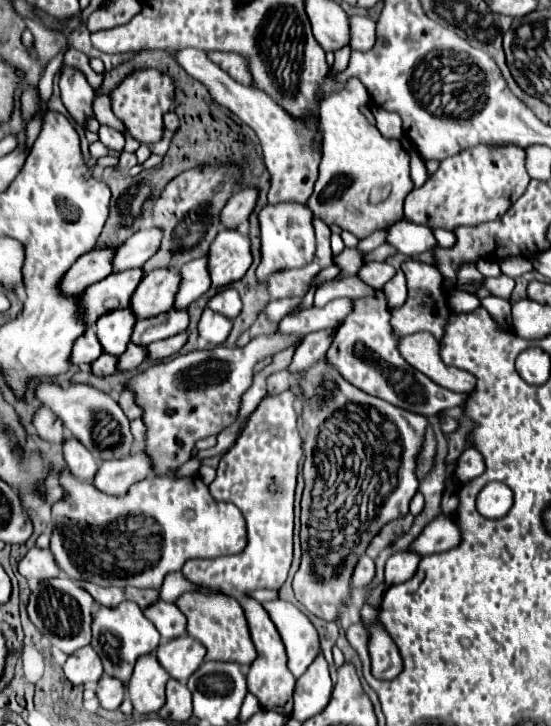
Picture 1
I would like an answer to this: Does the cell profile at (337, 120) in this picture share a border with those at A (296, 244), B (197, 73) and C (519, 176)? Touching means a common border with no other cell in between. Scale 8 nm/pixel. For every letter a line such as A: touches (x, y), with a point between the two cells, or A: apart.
A: touches (310, 210)
B: touches (317, 177)
C: touches (403, 202)

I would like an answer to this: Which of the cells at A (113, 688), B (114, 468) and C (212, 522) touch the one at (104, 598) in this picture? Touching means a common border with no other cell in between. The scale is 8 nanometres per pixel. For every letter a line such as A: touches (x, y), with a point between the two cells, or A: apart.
A: apart
B: apart
C: touches (90, 581)

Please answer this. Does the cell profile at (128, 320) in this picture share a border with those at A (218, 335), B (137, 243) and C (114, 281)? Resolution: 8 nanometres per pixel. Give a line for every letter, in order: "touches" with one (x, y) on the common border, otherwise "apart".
A: apart
B: apart
C: touches (109, 312)

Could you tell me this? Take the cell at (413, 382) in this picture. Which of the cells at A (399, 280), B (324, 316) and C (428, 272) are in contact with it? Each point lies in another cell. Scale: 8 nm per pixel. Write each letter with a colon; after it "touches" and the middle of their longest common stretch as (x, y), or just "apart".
A: touches (386, 298)
B: touches (348, 314)
C: touches (390, 324)

